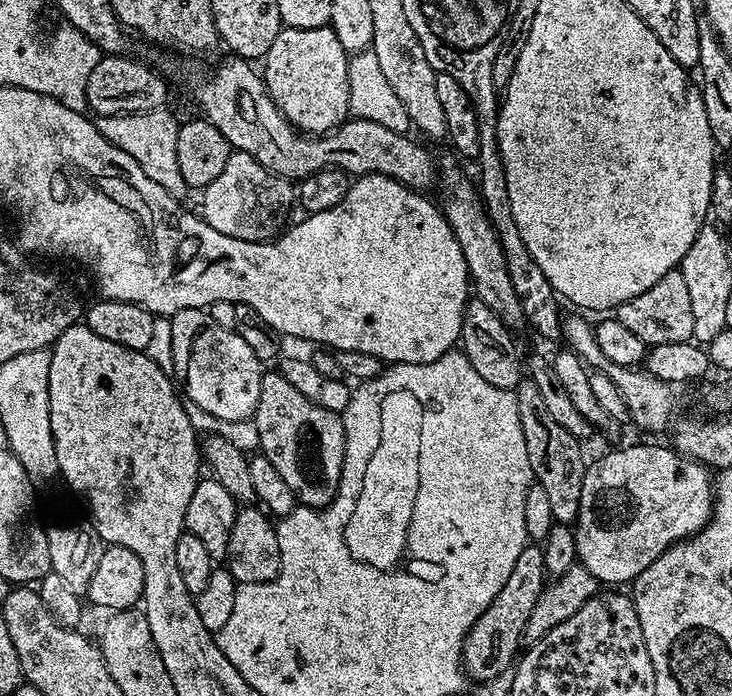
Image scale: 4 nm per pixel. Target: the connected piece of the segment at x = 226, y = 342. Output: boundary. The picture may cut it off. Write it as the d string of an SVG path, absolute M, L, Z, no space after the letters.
M179 308L170 319L175 375L184 379L183 395L189 401L192 399L206 415L213 416L216 420L244 420L247 416L249 419L255 413L260 397L262 362L256 357L254 350L246 346L246 338L242 338L239 331L218 326L218 322L214 322L214 318L203 308Z

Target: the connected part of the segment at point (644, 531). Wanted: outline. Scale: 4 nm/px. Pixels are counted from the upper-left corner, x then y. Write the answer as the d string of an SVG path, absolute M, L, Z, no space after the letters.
M632 444L617 452L609 450L598 462L587 465L574 523L578 563L604 586L624 586L636 580L654 558L662 555L676 540L694 532L709 515L712 484L707 471L709 469L700 462L684 460L680 464L670 449L659 448L656 444Z

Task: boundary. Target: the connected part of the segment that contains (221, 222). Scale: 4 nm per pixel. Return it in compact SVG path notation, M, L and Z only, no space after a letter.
M233 151L222 174L218 174L214 182L203 188L202 218L207 224L214 226L218 234L226 234L239 240L268 242L285 227L284 219L287 218L292 204L294 208L293 181L268 175L263 170L264 167L250 153Z

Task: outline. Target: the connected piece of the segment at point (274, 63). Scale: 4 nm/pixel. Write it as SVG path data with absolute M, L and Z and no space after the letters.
M331 26L322 28L289 28L281 27L280 33L274 38L274 46L270 46L267 56L263 57L262 65L264 64L264 72L262 70L263 87L269 88L275 100L280 100L280 111L286 114L289 120L296 120L297 126L301 133L304 134L328 134L337 129L341 124L349 119L350 113L348 110L348 61L349 53L345 52L342 42L338 42L338 38L334 34Z

